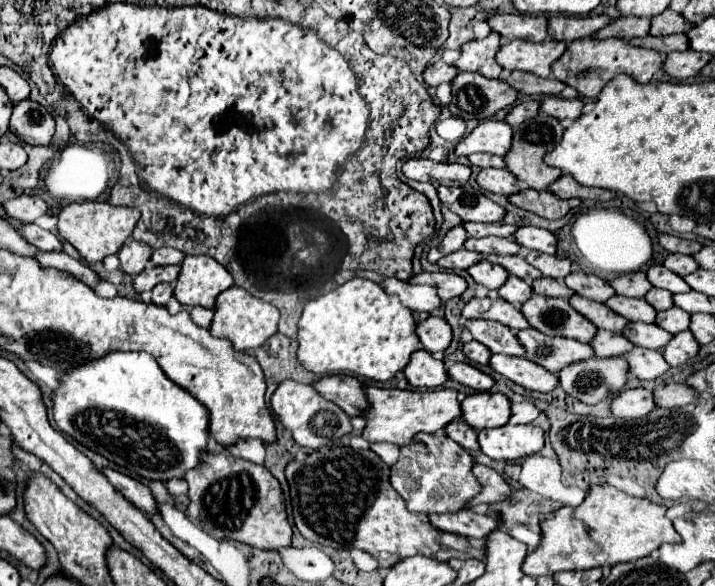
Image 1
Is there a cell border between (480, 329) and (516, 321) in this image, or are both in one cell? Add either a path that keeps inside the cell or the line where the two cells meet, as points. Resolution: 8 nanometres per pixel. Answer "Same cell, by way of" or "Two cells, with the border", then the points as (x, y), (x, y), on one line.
Two cells, with the border (462, 321), (469, 319), (493, 320), (509, 326), (509, 329), (516, 332)

